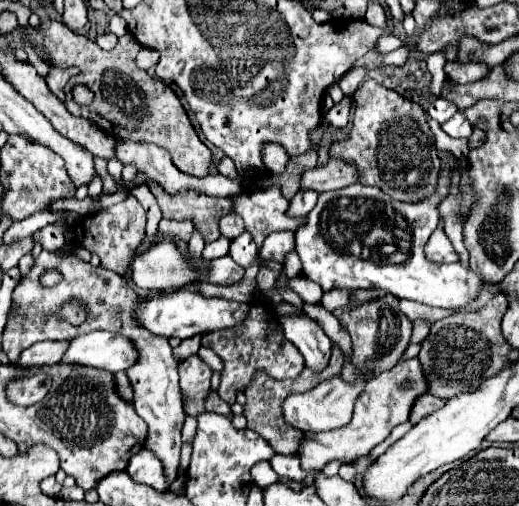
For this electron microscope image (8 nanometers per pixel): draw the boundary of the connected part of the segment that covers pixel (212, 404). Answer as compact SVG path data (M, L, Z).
M211 393L211 395L207 397L205 409L207 409L207 411L213 411L213 413L221 413L221 415L229 415L229 413L231 413L229 405L227 405L219 395L215 395L215 393Z

